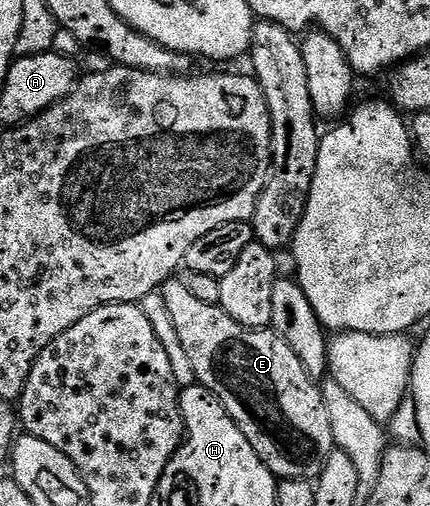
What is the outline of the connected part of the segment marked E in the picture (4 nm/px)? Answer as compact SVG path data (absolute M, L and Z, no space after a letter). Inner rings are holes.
M175 276L167 280L160 292L164 296L164 304L168 308L168 316L172 316L172 325L176 328L176 336L180 336L180 344L184 344L184 352L188 352L188 360L192 360L195 379L201 385L208 387L220 399L228 412L228 416L232 416L232 420L238 425L240 432L244 432L248 444L252 444L252 448L260 456L260 460L264 460L264 464L274 474L275 479L316 480L320 476L323 464L336 448L334 437L332 436L332 420L328 420L328 408L322 399L319 383L310 377L310 373L304 368L304 364L300 364L296 352L292 352L290 345L282 339L280 334L274 333L273 329L245 330L243 326L236 324L236 320L232 320L232 316L228 316L228 312L224 312L221 306L204 304L197 296L192 296L192 292L186 287L185 281L181 277Z

